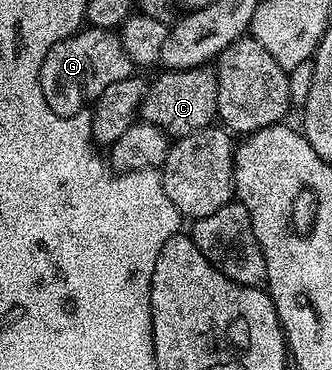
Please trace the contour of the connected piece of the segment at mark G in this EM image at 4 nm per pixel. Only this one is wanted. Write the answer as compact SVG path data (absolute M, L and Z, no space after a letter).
M95 26L79 29L78 33L56 44L48 52L44 64L40 68L40 88L44 92L44 100L52 112L56 112L61 118L72 118L83 113L82 110L93 103L108 88L108 84L116 84L116 80L124 80L131 77L132 63L130 57L124 52L124 44L121 37L113 30L101 30Z

